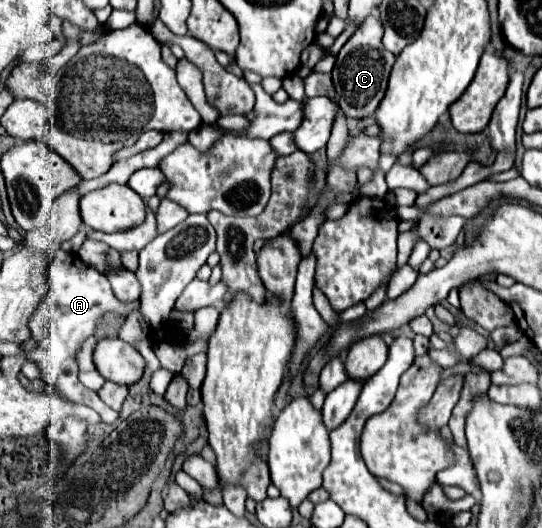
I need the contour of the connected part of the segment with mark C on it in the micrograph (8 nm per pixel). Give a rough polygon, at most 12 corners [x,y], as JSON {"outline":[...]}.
{"outline":[[367,16],[333,68],[335,102],[371,116],[395,56],[379,18]]}

